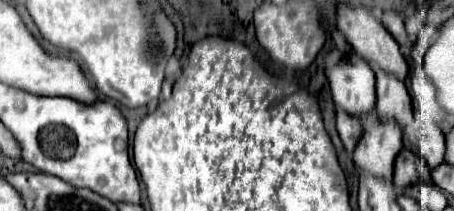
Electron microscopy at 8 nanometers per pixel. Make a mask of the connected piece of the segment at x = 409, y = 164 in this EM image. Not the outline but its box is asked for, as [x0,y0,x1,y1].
[393,149,419,189]

